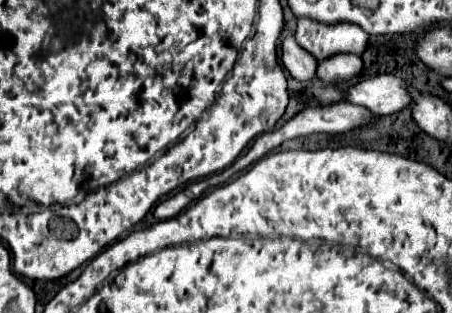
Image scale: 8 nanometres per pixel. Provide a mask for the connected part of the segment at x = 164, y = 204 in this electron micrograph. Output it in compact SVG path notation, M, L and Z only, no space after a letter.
M179 191L179 193L167 197L165 201L161 201L161 203L155 207L155 217L157 217L157 219L175 217L175 215L179 215L189 203L191 203L191 197L187 197L183 191Z

